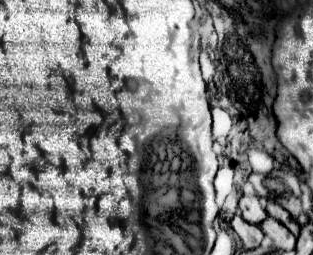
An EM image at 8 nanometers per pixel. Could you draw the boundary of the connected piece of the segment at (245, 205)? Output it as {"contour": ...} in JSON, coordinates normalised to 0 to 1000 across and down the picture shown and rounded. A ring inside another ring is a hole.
{"contour":[[[776,765],[770,788],[764,788],[764,820],[770,820],[776,859],[796,867],[796,875],[808,875],[808,882],[827,882],[853,851],[853,835],[834,812],[821,765]]]}

